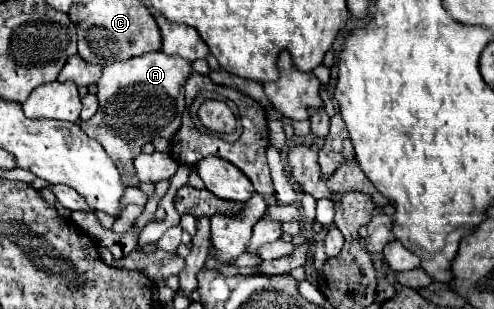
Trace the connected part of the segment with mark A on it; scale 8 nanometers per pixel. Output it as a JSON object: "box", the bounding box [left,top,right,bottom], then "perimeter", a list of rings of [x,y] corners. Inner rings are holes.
{"box":[80,52,192,186],"perimeter":[[[150,52],[134,60],[114,62],[104,68],[98,80],[98,112],[80,124],[80,128],[100,142],[114,164],[122,164],[124,186],[140,186],[134,172],[134,158],[140,156],[142,146],[154,136],[172,140],[180,128],[184,102],[184,84],[192,74],[192,64],[180,56],[168,56],[164,52]]]}

